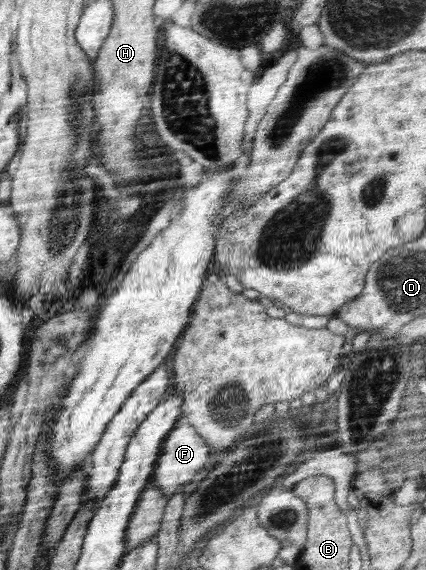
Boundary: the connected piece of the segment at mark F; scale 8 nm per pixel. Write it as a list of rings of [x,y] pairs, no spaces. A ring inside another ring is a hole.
[[[178,423],[165,438],[163,442],[162,453],[157,459],[154,476],[151,480],[153,484],[157,484],[157,488],[161,492],[165,492],[165,496],[171,498],[177,491],[183,488],[183,484],[191,482],[197,474],[201,474],[201,470],[207,464],[209,458],[209,446],[205,444],[204,437],[202,437],[193,425],[187,423]]]

